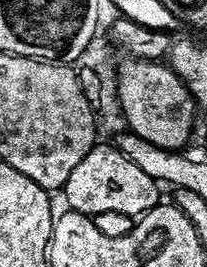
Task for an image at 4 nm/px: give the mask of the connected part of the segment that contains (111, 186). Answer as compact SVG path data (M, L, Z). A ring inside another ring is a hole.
M94 144L87 152L87 156L83 156L83 160L79 160L79 164L75 164L71 176L67 176L63 187L64 205L70 210L90 216L98 216L97 214L133 214L132 216L140 216L146 214L151 208L155 208L162 201L162 187L158 182L151 176L147 176L147 172L141 171L131 160L127 160L127 156L123 156L123 152L119 152L116 145L101 145Z

